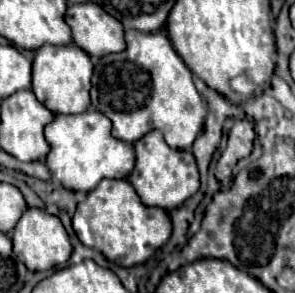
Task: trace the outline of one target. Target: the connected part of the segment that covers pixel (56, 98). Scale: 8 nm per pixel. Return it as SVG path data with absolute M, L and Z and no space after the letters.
M45 44L35 52L33 60L33 92L37 100L53 114L81 114L89 110L89 90L91 90L93 62L75 44L51 46Z

